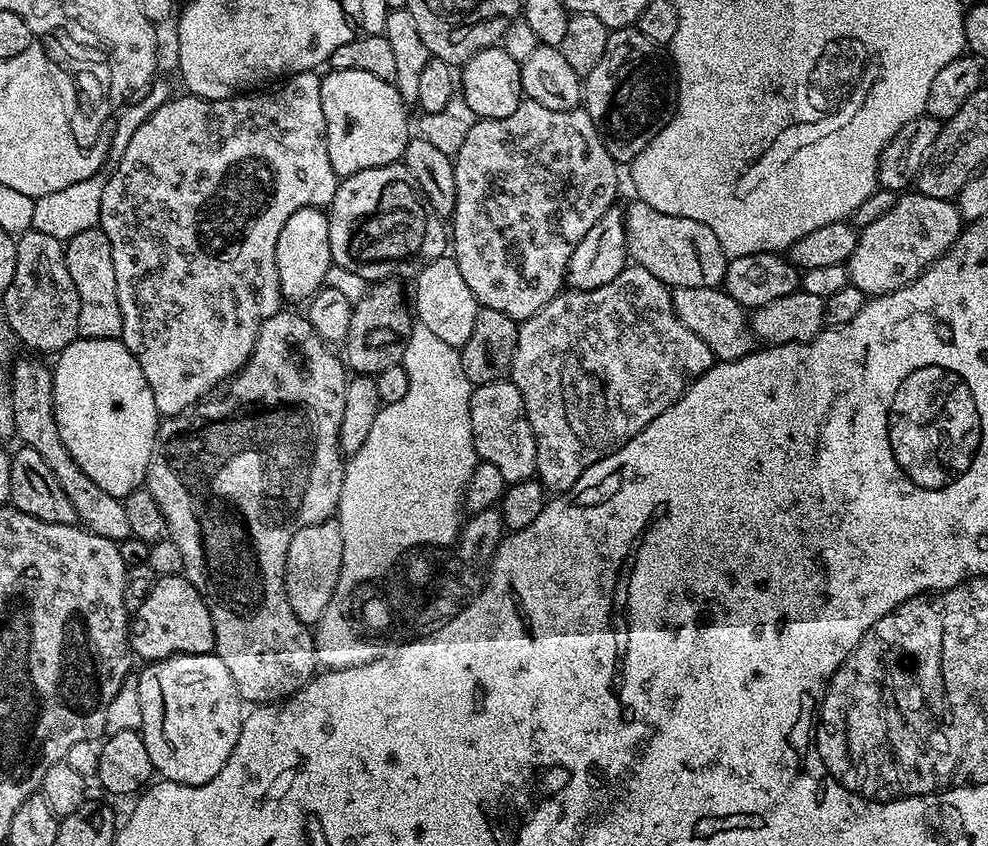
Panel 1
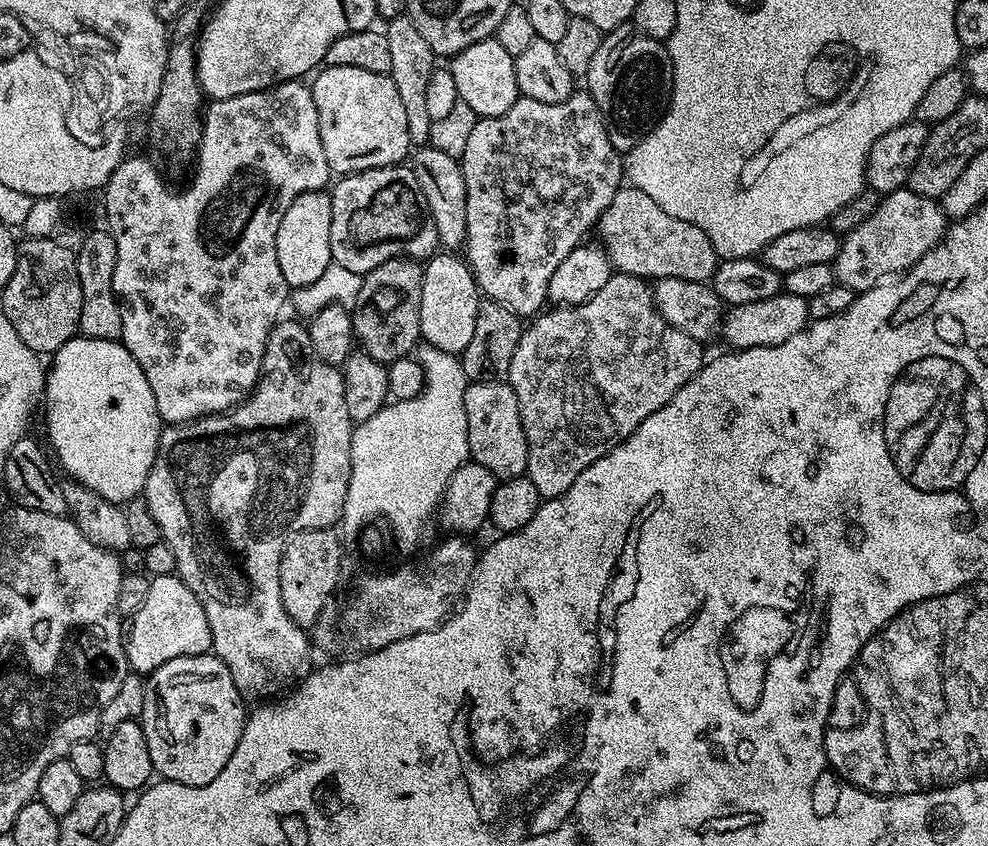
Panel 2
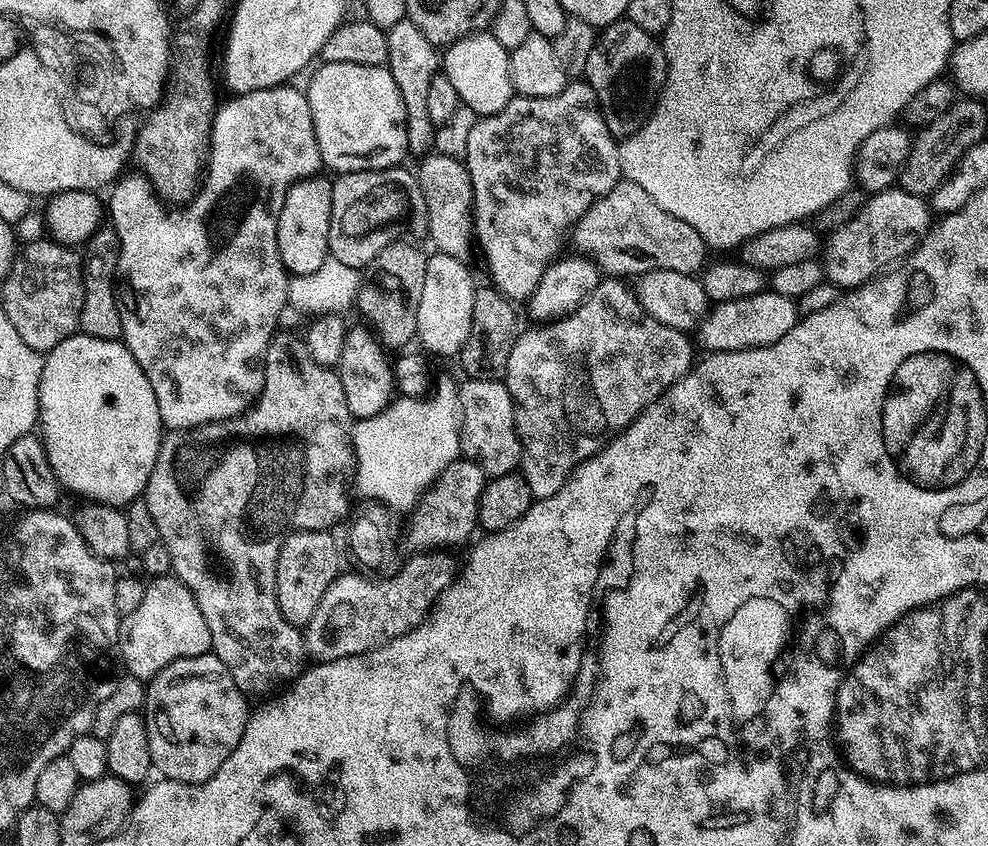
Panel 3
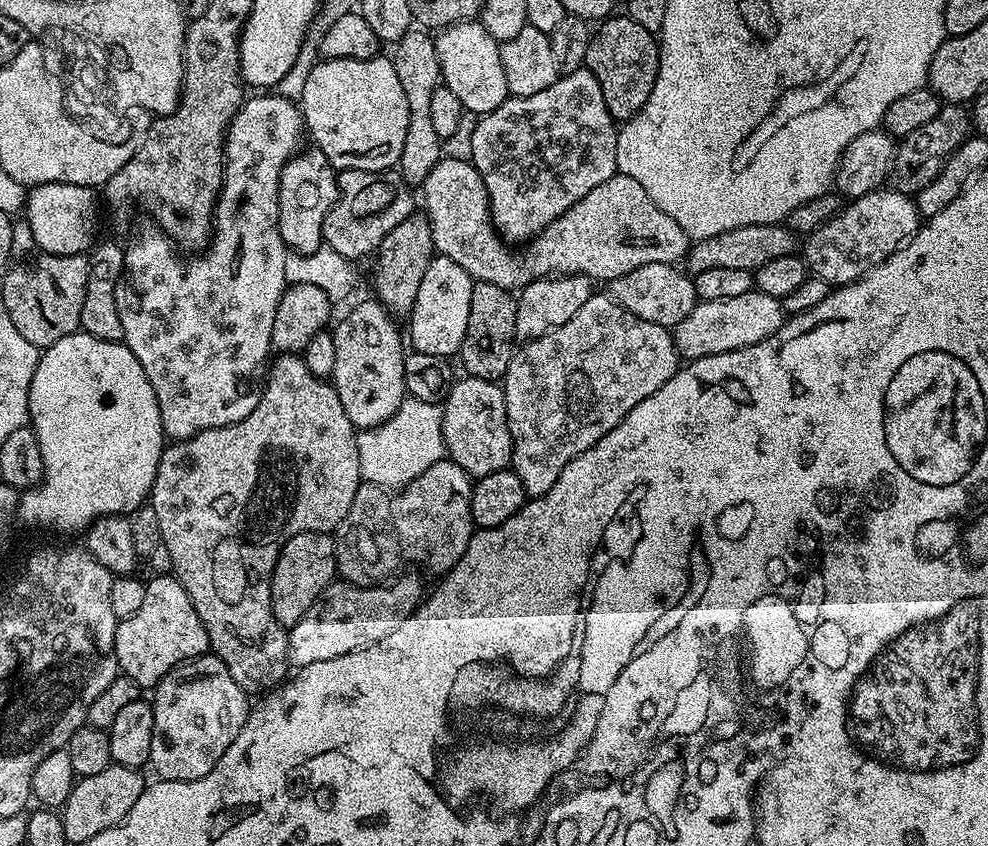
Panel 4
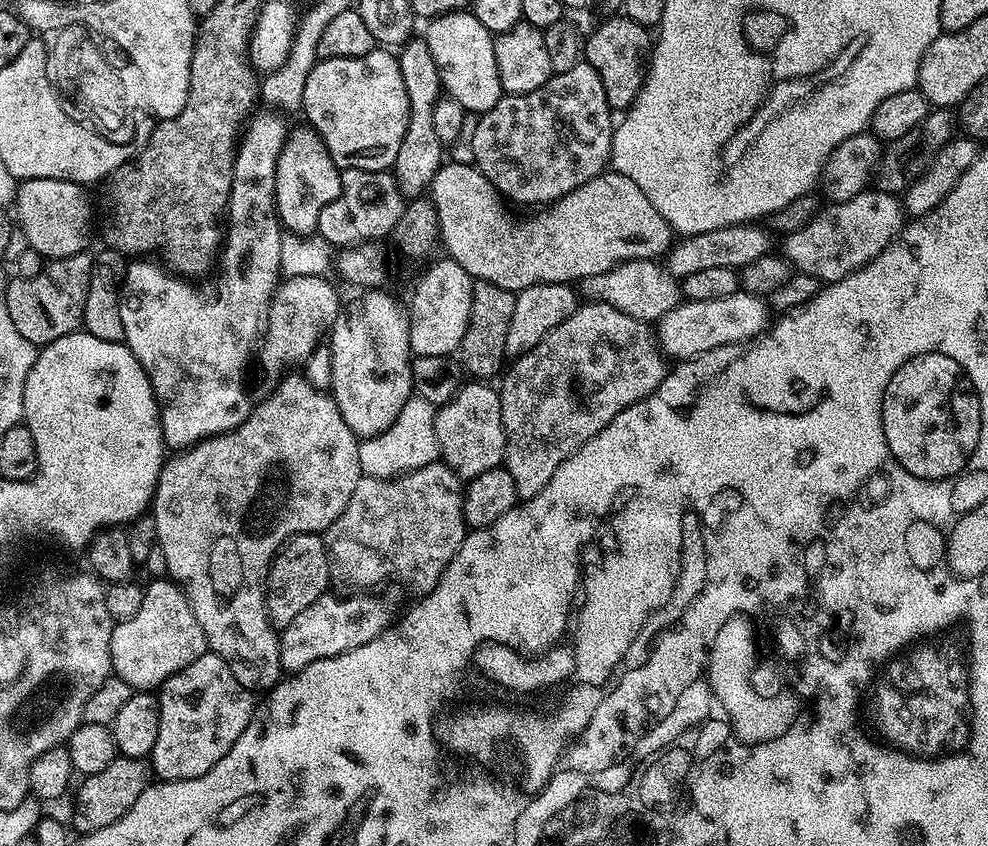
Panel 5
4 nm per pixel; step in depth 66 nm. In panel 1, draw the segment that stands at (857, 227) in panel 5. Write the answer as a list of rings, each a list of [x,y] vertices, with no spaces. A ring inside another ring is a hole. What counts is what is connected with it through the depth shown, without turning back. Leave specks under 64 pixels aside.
[[[915,190],[905,191],[903,194],[897,195],[896,205],[886,214],[882,214],[882,218],[878,218],[875,222],[870,222],[870,226],[859,229],[856,237],[856,245],[854,246],[854,254],[850,254],[848,259],[848,279],[854,285],[858,286],[858,290],[862,290],[865,297],[871,298],[873,296],[884,296],[887,292],[898,290],[902,286],[906,286],[910,282],[914,282],[920,275],[923,274],[925,268],[928,268],[936,261],[942,254],[946,254],[952,249],[952,243],[959,238],[962,231],[962,221],[960,219],[960,212],[956,209],[955,203],[951,200],[943,200],[942,198],[926,198],[926,194]]]

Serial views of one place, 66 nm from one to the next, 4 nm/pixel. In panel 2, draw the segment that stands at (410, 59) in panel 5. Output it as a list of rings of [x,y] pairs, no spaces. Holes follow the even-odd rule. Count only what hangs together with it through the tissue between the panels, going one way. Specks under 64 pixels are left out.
[[[406,14],[393,17],[387,24],[389,26],[384,33],[390,44],[391,60],[391,70],[388,75],[398,87],[402,106],[405,107],[409,141],[413,145],[424,146],[428,144],[428,135],[433,121],[427,113],[426,89],[430,74],[436,67],[436,55],[427,45],[426,38],[418,33],[416,23]]]

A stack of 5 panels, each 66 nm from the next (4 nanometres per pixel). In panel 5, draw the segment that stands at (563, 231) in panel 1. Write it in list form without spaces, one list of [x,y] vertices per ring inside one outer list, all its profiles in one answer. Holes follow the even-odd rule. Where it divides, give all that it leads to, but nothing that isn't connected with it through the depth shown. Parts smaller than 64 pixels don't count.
[[[579,62],[565,73],[553,74],[545,84],[538,86],[538,90],[521,96],[501,95],[498,103],[480,116],[478,128],[474,130],[475,167],[513,205],[547,206],[609,167],[614,131],[612,116],[614,109],[606,102],[602,78],[598,78],[588,63]]]

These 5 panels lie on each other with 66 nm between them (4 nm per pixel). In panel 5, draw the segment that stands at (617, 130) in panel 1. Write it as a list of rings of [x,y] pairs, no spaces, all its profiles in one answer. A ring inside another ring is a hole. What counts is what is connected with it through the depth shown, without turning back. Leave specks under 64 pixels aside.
[[[613,15],[605,24],[600,24],[582,44],[582,56],[586,63],[602,78],[602,90],[606,90],[606,102],[614,110],[627,110],[632,107],[636,96],[644,85],[648,74],[648,62],[654,47],[649,29],[629,16]]]

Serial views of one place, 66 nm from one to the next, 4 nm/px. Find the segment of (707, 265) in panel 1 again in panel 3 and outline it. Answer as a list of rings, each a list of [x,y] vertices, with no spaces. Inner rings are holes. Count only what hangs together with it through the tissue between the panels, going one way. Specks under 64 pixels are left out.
[[[621,179],[605,196],[599,196],[588,207],[586,214],[582,214],[580,221],[571,229],[570,240],[576,243],[575,251],[580,256],[591,260],[601,273],[612,278],[638,278],[644,272],[654,270],[678,270],[678,274],[691,276],[705,267],[710,255],[702,234],[698,234],[694,226],[682,222],[682,218],[674,218],[674,214],[666,214],[666,210],[662,210],[662,206],[658,206],[658,202],[654,202],[654,198],[650,198],[642,186],[625,179]]]

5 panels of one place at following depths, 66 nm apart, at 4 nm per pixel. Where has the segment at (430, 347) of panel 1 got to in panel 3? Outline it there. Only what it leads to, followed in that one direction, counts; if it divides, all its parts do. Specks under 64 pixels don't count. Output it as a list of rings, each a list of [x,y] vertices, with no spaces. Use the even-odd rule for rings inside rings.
[[[455,383],[444,384],[427,398],[404,398],[400,402],[393,402],[378,414],[353,423],[352,448],[356,451],[354,488],[368,496],[364,498],[389,509],[411,510],[442,470],[460,456],[458,388]]]

